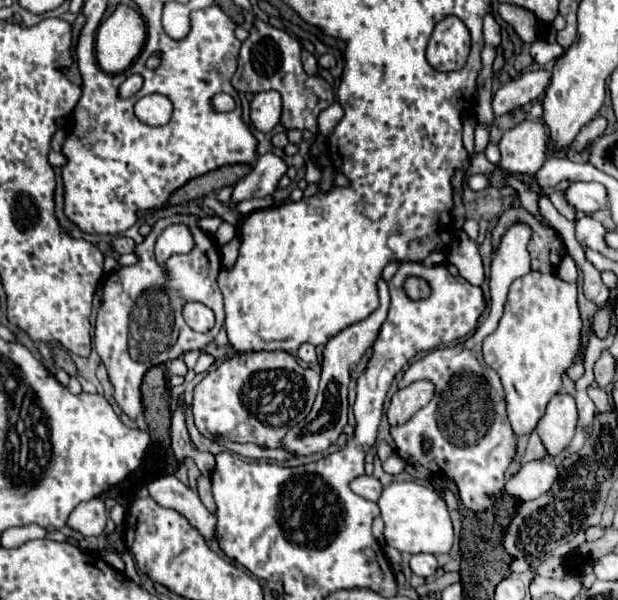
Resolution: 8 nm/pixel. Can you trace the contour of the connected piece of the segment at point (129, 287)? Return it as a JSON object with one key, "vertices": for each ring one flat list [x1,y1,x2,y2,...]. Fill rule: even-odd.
{"vertices":[[175,214,169,218,157,220,151,234,141,244,135,246,135,254,139,262,111,272,103,284,103,300,97,312,93,342,95,342,97,354,101,356,101,362,105,364,109,372,109,380,115,388,115,400,121,406,121,410,131,418,143,412,139,386,145,372,151,366,175,360,189,350,205,350,205,346,213,342,217,332,223,328,223,320,225,320,223,296,217,286,221,254,213,236,203,232,197,226,197,222,199,218,193,214],[175,222,189,224,195,236,195,248,189,254,175,254,165,262,165,266,159,266,153,254,155,240,165,226],[155,288,165,290,167,294,161,294],[187,302,201,302,209,306,217,318,215,328,205,334,193,332,183,320,183,304],[143,334,147,336,145,342,139,338]]}

